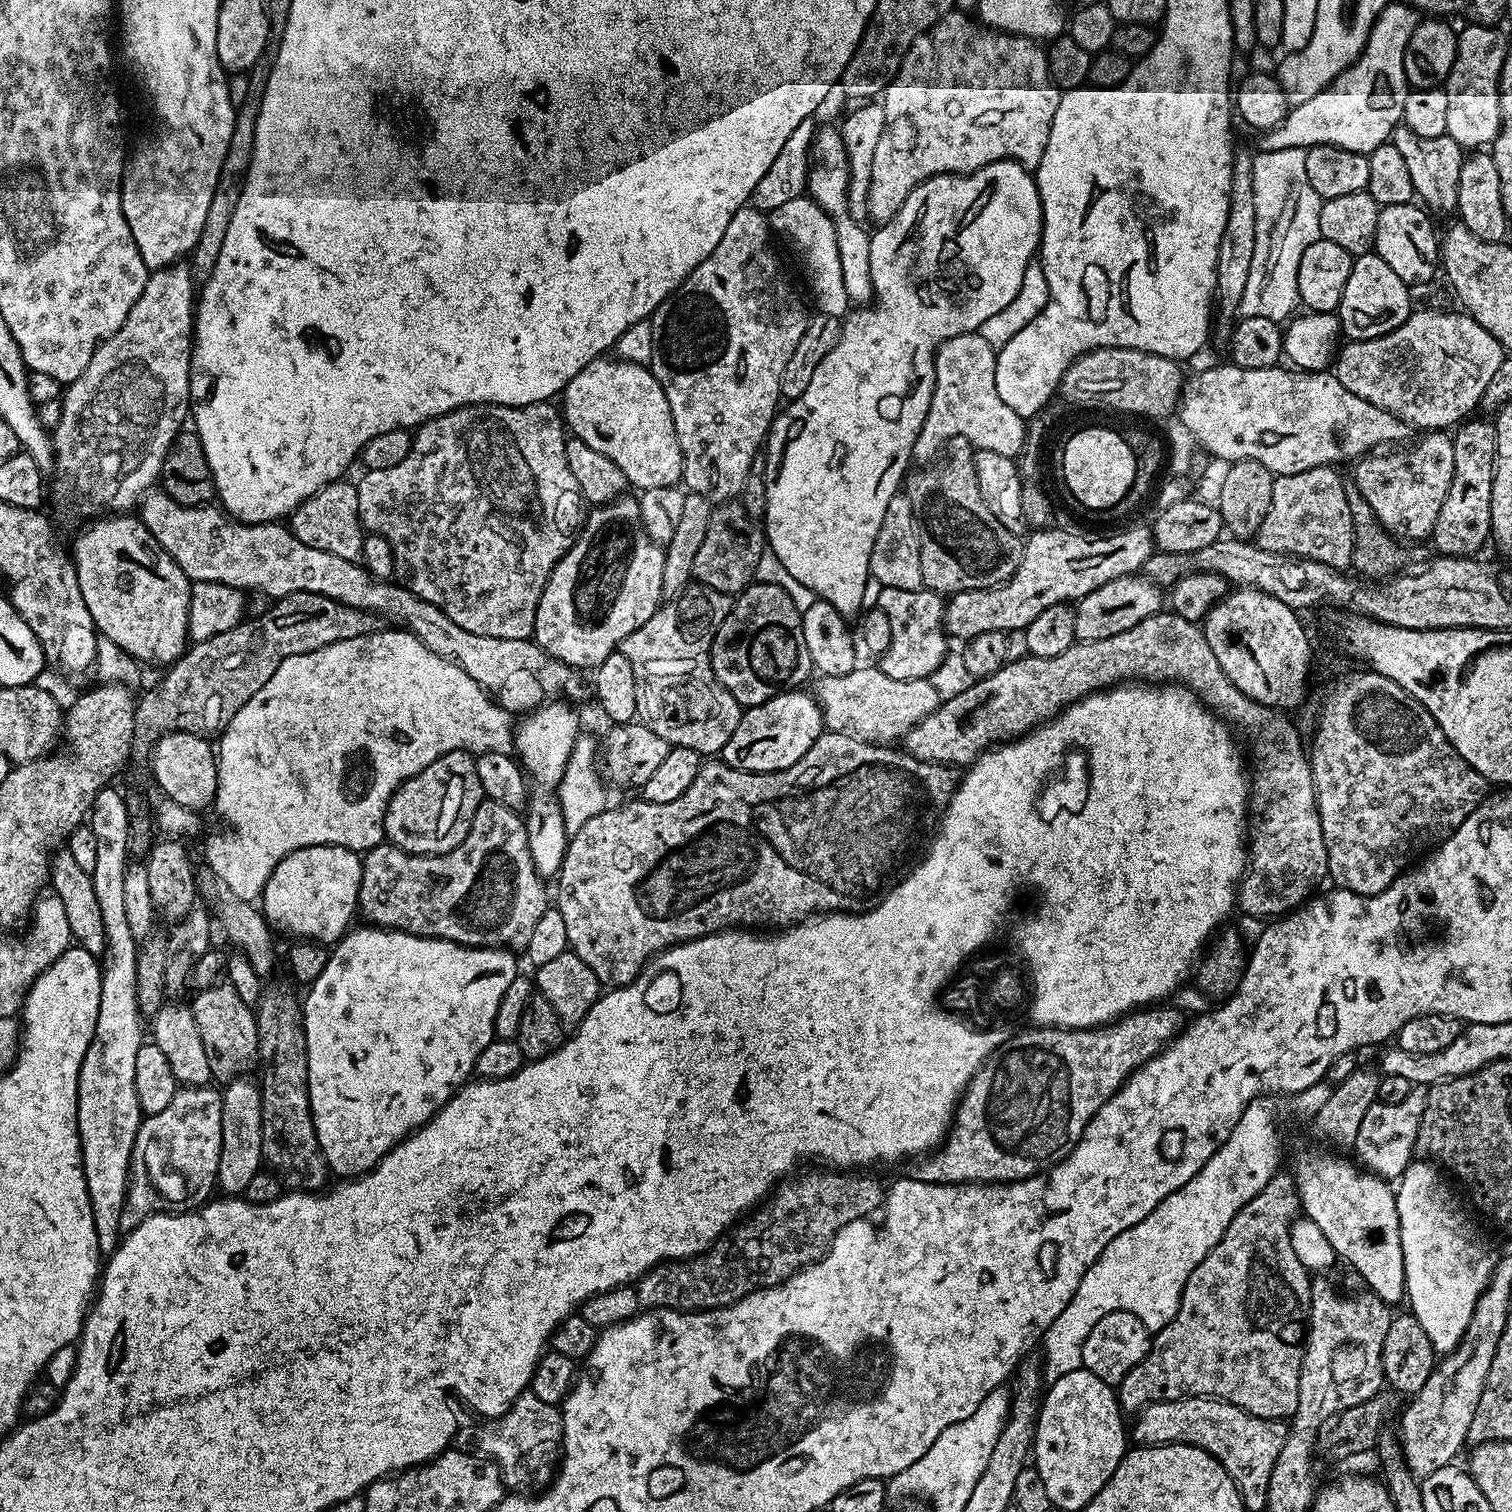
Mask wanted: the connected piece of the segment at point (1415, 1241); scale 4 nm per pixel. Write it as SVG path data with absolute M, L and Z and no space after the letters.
M1413 1159L1398 1177L1394 1191L1402 1238L1406 1300L1412 1303L1411 1315L1418 1318L1437 1354L1447 1354L1460 1344L1470 1324L1470 1314L1474 1314L1474 1306L1498 1260L1492 1257L1492 1248L1480 1233L1475 1218L1464 1209L1455 1190L1440 1177L1441 1169L1435 1163L1428 1163L1432 1162Z

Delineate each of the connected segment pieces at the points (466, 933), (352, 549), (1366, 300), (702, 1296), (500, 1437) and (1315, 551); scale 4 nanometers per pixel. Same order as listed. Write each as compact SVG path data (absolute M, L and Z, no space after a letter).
M485 798L478 806L474 814L474 822L470 822L470 834L454 850L450 850L441 856L411 856L400 848L387 842L371 848L369 852L363 853L364 865L362 866L362 882L360 883L360 903L358 905L359 915L365 916L369 925L378 928L390 928L393 932L409 932L412 936L428 936L432 940L449 940L455 944L466 944L469 948L506 948L509 950L527 949L530 942L530 934L534 934L534 925L538 918L550 906L550 892L544 889L545 881L536 871L534 862L530 858L530 846L528 845L528 829L521 813L514 808L502 806L502 802L494 802Z
M341 478L339 480L334 481L333 484L327 484L325 488L322 490L318 490L318 494L314 494L310 498L306 498L304 501L301 502L298 507L292 512L290 517L290 529L291 532L294 534L299 541L304 542L307 546L312 546L314 550L324 550L329 554L336 554L341 558L346 558L348 560L359 561L363 554L363 546L364 546L364 539L366 537L366 533L364 531L364 525L360 522L360 515L358 514L358 494L356 493L356 484L350 482L347 484L347 479Z
M1375 251L1355 257L1350 279L1346 282L1346 290L1342 290L1342 302L1338 309L1343 335L1348 340L1369 340L1382 334L1390 334L1390 330L1402 326L1402 322L1406 322L1406 318L1414 310L1412 296L1408 292L1411 292L1409 285L1404 284L1402 278L1398 278L1398 274L1394 274L1394 270L1390 270L1390 266L1386 266L1386 262L1382 262L1382 258L1377 256Z
M844 1170L824 1171L828 1172L808 1172L797 1180L789 1179L784 1182L789 1184L781 1183L775 1189L777 1192L773 1191L767 1197L769 1200L765 1199L759 1205L761 1208L757 1207L751 1213L753 1216L749 1220L741 1219L700 1255L693 1256L690 1260L673 1260L667 1264L657 1264L644 1273L634 1284L641 1305L645 1309L677 1308L679 1312L724 1308L727 1304L738 1302L743 1296L749 1296L752 1292L783 1284L807 1264L821 1260L831 1246L833 1238L838 1234L838 1230L842 1230L842 1226L855 1220L871 1217L873 1215L871 1212L879 1213L886 1195L885 1185L880 1185L872 1176L849 1174Z
M525 1390L506 1414L489 1419L481 1426L479 1451L500 1467L505 1489L540 1490L552 1483L554 1460L548 1455L552 1448L559 1449L564 1439L560 1413L557 1405L541 1402L534 1398L532 1391Z
M1321 466L1302 470L1302 474L1276 476L1270 510L1266 510L1266 518L1262 518L1254 543L1262 550L1322 562L1331 568L1351 569L1350 502L1346 502L1344 480L1336 471L1335 467Z

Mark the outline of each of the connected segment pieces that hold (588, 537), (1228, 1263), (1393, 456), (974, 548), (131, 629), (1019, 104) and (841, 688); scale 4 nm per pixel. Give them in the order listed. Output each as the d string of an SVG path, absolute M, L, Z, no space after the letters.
M625 494L608 504L593 507L585 515L580 535L570 550L558 561L552 576L546 582L536 611L535 643L548 656L577 670L594 670L611 654L617 651L623 640L638 630L659 610L662 590L662 562L664 549L646 534L640 501L635 495Z
M1280 1170L1270 1178L1270 1182L1266 1182L1266 1186L1262 1186L1262 1190L1258 1194L1254 1194L1254 1198L1250 1198L1250 1202L1246 1202L1242 1206L1242 1210L1238 1210L1238 1214L1234 1214L1230 1226L1226 1226L1226 1234L1222 1234L1222 1238L1212 1247L1210 1254L1206 1254L1206 1258L1202 1258L1202 1262L1198 1262L1198 1266L1194 1266L1190 1278L1186 1278L1178 1314L1174 1314L1172 1321L1161 1332L1153 1335L1152 1345L1146 1358L1142 1358L1142 1362L1138 1362L1138 1366L1134 1366L1134 1370L1130 1370L1130 1374L1126 1374L1126 1378L1122 1378L1122 1382L1118 1386L1118 1399L1120 1407L1125 1413L1138 1414L1148 1404L1157 1404L1163 1400L1187 1400L1190 1396L1206 1396L1213 1400L1225 1400L1226 1403L1238 1406L1258 1418L1287 1421L1293 1416L1298 1407L1299 1374L1300 1368L1303 1366L1313 1283L1310 1279L1310 1272L1298 1260L1291 1246L1292 1224L1295 1223L1301 1212L1296 1177L1289 1173L1287 1176L1284 1170Z
M1428 430L1421 436L1424 437L1417 444L1373 450L1354 464L1354 479L1362 498L1378 514L1378 522L1397 540L1405 542L1427 541L1431 537L1438 510L1446 502L1446 490L1450 490L1450 478L1454 478L1452 436L1444 430Z
M950 438L942 455L921 472L907 473L903 491L914 506L914 518L920 534L922 585L927 591L951 594L975 588L995 588L1018 570L1021 537L1015 536L982 502L976 473L977 449L966 438Z
M112 514L107 518L100 518L93 521L90 528L86 529L74 542L74 554L72 561L76 567L76 577L78 578L79 589L82 591L82 598L85 599L86 608L90 611L91 620L95 622L97 631L112 642L118 643L118 646L126 650L131 656L135 657L140 664L156 664L158 666L170 666L174 661L182 656L188 646L188 614L189 614L189 594L191 580L185 572L178 566L173 559L166 554L164 548L148 529L140 521L139 515L136 514Z
M960 10L949 12L912 43L899 70L896 71L896 76L882 93L886 122L882 138L875 147L873 174L870 178L868 196L868 220L872 222L876 220L875 223L881 225L890 218L894 218L894 214L898 214L902 202L906 202L909 194L932 176L941 174L964 176L967 172L977 172L982 166L999 160L1016 160L1022 167L1035 170L1042 162L1042 154L1046 150L1046 138L1050 138L1050 126L1054 122L1054 110L1058 110L1060 93L1061 89L1052 83L1052 75L1048 72L1048 57L1045 49L1037 41L1029 40L1027 36L1014 36L997 32L995 28L986 28L971 15Z
M857 666L840 677L821 675L818 680L814 699L824 715L825 729L877 746L899 741L914 725L922 722L926 714L934 711L941 701L931 679L889 678L882 674L879 666Z

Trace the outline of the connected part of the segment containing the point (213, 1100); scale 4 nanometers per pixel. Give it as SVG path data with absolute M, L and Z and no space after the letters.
M216 1086L177 1087L166 1110L158 1110L158 1114L141 1119L128 1171L128 1193L120 1219L121 1229L134 1229L147 1216L155 1216L157 1212L175 1214L199 1209L213 1195L217 1187L218 1158L222 1154L222 1092L219 1087L212 1087Z

